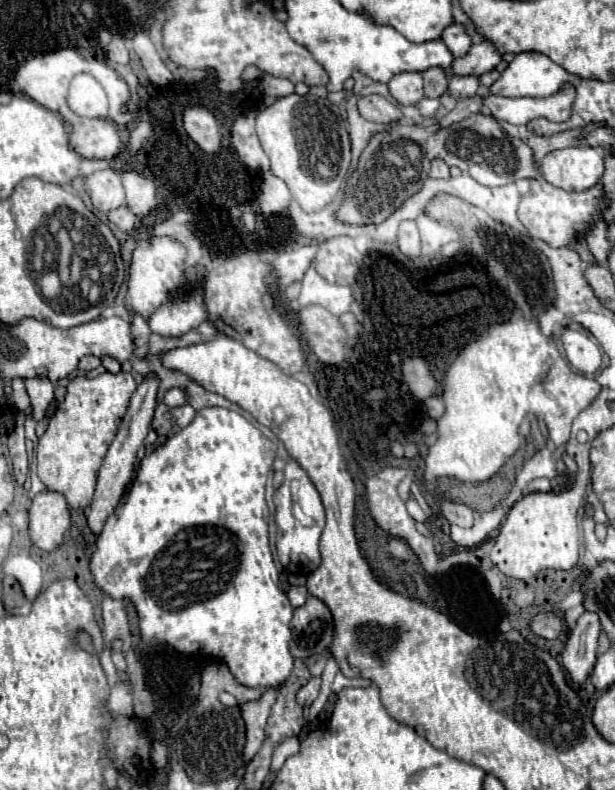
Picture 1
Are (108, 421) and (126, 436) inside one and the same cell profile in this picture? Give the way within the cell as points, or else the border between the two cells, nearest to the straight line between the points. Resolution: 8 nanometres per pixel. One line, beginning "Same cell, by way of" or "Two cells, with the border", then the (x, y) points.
Two cells, with the border (89, 507), (95, 492), (99, 469), (121, 426), (129, 406), (130, 396), (137, 389), (138, 382)

